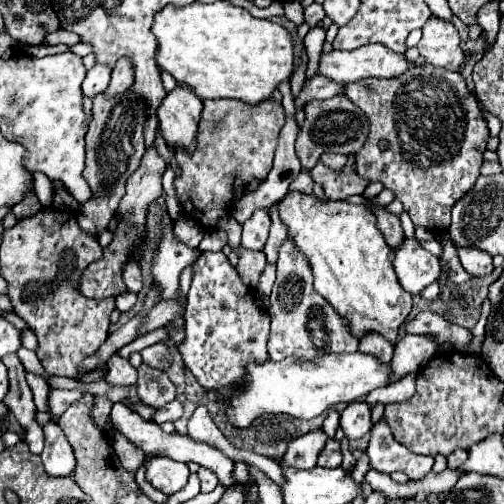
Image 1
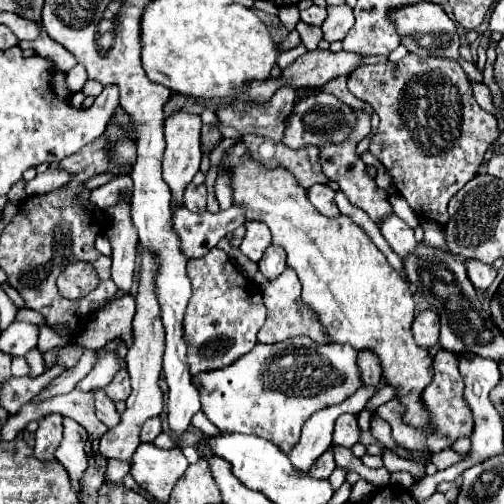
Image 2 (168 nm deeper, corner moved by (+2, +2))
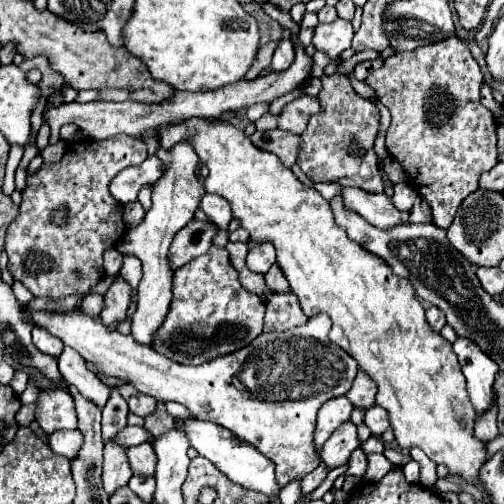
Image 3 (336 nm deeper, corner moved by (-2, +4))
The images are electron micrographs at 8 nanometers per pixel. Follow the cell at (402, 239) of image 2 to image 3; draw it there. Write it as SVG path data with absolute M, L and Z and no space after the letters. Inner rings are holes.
M343 187L339 191L339 197L343 199L345 209L359 213L365 221L369 221L379 229L389 229L401 223L401 213L395 209L395 205L385 193L377 195L377 193L365 193L363 189L355 187Z

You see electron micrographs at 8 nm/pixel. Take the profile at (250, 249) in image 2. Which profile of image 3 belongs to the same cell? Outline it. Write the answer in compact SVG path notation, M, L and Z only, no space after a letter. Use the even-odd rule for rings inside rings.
M249 243L249 255L247 255L247 267L253 273L265 275L267 269L275 263L275 247L271 243Z

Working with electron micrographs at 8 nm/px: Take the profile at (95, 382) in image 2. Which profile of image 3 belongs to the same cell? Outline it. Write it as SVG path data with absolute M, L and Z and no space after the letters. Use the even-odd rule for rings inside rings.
M27 305L23 309L25 321L59 337L101 373L125 379L157 401L177 401L185 405L193 417L217 423L231 431L237 441L259 449L259 453L275 463L279 487L293 479L303 479L319 465L321 459L313 445L317 411L327 399L345 395L357 375L355 359L327 337L327 313L317 313L309 317L305 325L283 333L261 333L251 345L195 367L171 363L149 345L135 343L131 335L121 335L107 327L103 329L97 319L79 309L31 311Z

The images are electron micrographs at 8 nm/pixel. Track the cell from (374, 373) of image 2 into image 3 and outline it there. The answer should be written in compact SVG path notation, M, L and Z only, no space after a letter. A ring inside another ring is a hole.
M359 371L353 381L353 387L347 391L345 397L351 401L355 409L369 409L375 403L375 393L377 393L375 381L369 379L363 371Z

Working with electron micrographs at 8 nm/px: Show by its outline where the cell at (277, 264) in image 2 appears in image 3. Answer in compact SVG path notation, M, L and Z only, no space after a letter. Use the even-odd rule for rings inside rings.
M273 265L273 267L269 269L269 273L265 275L265 283L267 283L269 291L275 291L275 293L285 293L285 291L289 291L287 279L283 277L283 271L281 271L277 265Z

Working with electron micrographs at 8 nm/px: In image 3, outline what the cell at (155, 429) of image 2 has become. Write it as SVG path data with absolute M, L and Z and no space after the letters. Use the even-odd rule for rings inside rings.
M127 425L111 441L117 443L117 445L121 445L121 447L133 447L133 445L145 443L147 437L149 437L149 433L147 433L145 427L131 427L131 425Z

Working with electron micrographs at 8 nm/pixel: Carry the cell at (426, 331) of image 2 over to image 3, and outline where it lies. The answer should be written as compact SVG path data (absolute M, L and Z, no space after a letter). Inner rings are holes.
M429 307L429 309L427 309L427 323L429 323L429 327L431 327L433 331L441 331L441 327L445 325L445 317L443 317L443 313L441 313L439 309Z

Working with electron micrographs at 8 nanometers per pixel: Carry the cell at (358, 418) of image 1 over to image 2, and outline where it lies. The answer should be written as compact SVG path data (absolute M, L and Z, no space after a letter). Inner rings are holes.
M345 413L337 419L335 423L335 433L333 433L333 443L343 445L343 447L351 447L357 443L361 431L357 427L357 415Z

